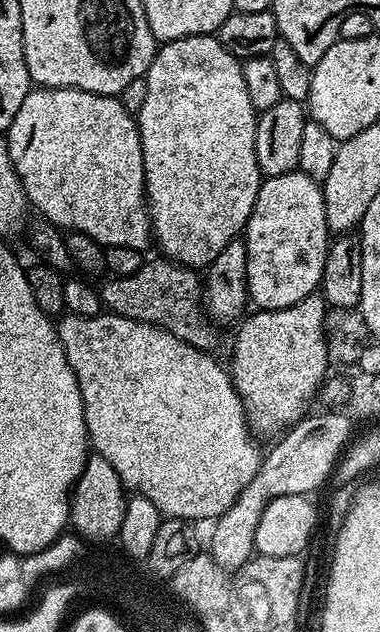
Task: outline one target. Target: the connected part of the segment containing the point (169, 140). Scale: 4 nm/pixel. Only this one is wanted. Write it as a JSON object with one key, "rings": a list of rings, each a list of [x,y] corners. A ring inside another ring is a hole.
{"rings":[[[214,34],[190,35],[163,43],[156,50],[145,78],[145,101],[137,122],[153,239],[171,262],[205,269],[225,245],[244,234],[261,182],[255,148],[257,112],[253,101],[249,101],[243,63],[222,47]]]}

